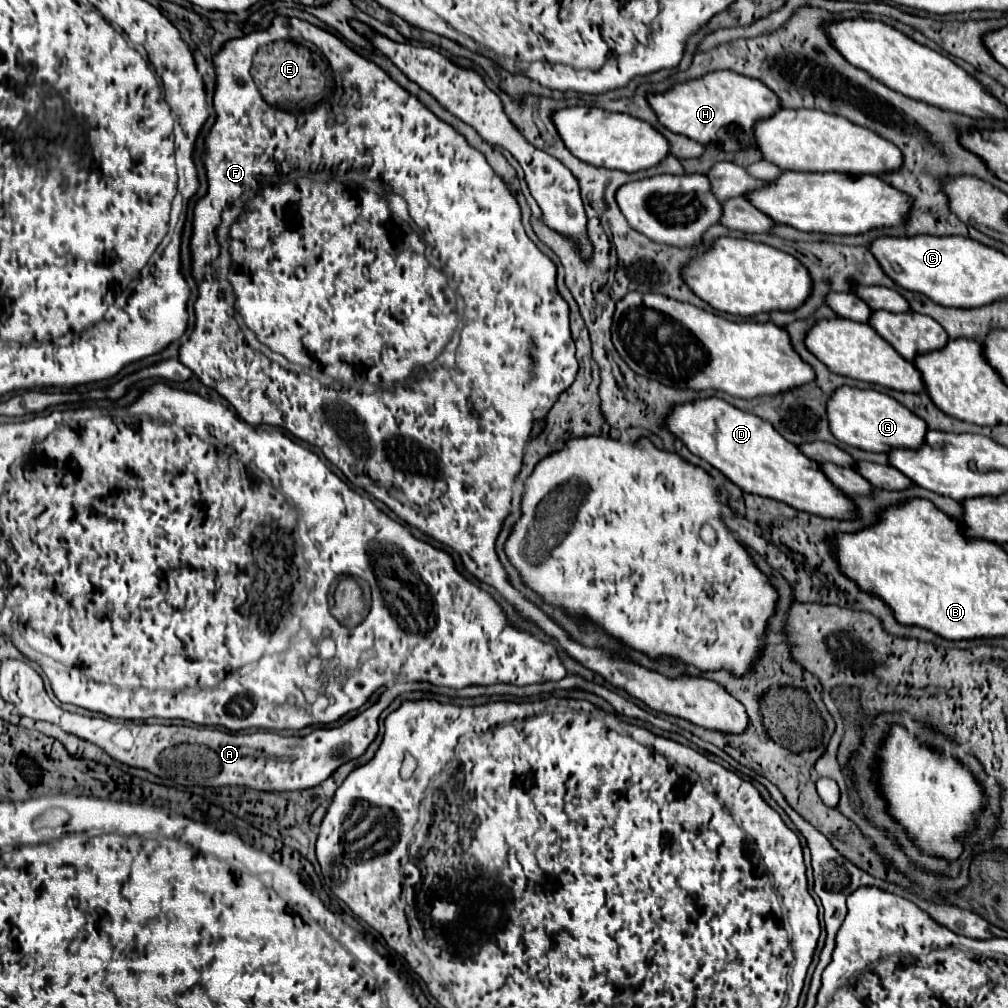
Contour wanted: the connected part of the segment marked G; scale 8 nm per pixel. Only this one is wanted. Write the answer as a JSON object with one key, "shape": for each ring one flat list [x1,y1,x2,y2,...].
{"shape":[[842,386,838,388,828,402,828,420,832,434,854,448,868,452,890,452,892,448,920,448,924,444,924,436,928,432,926,422,904,408,900,402,892,400,886,394,876,390,860,390]]}

